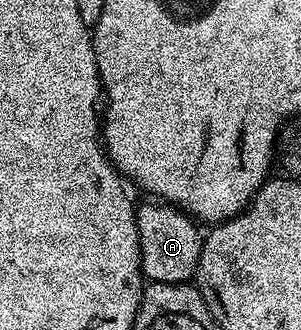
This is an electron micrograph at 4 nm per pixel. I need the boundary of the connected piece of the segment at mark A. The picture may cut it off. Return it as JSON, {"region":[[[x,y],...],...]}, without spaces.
{"region":[[[154,199],[147,202],[147,205],[139,204],[136,209],[143,278],[150,283],[173,285],[193,282],[198,272],[204,240],[203,234],[198,234],[199,226],[190,214],[175,209],[173,205],[159,203]]]}

